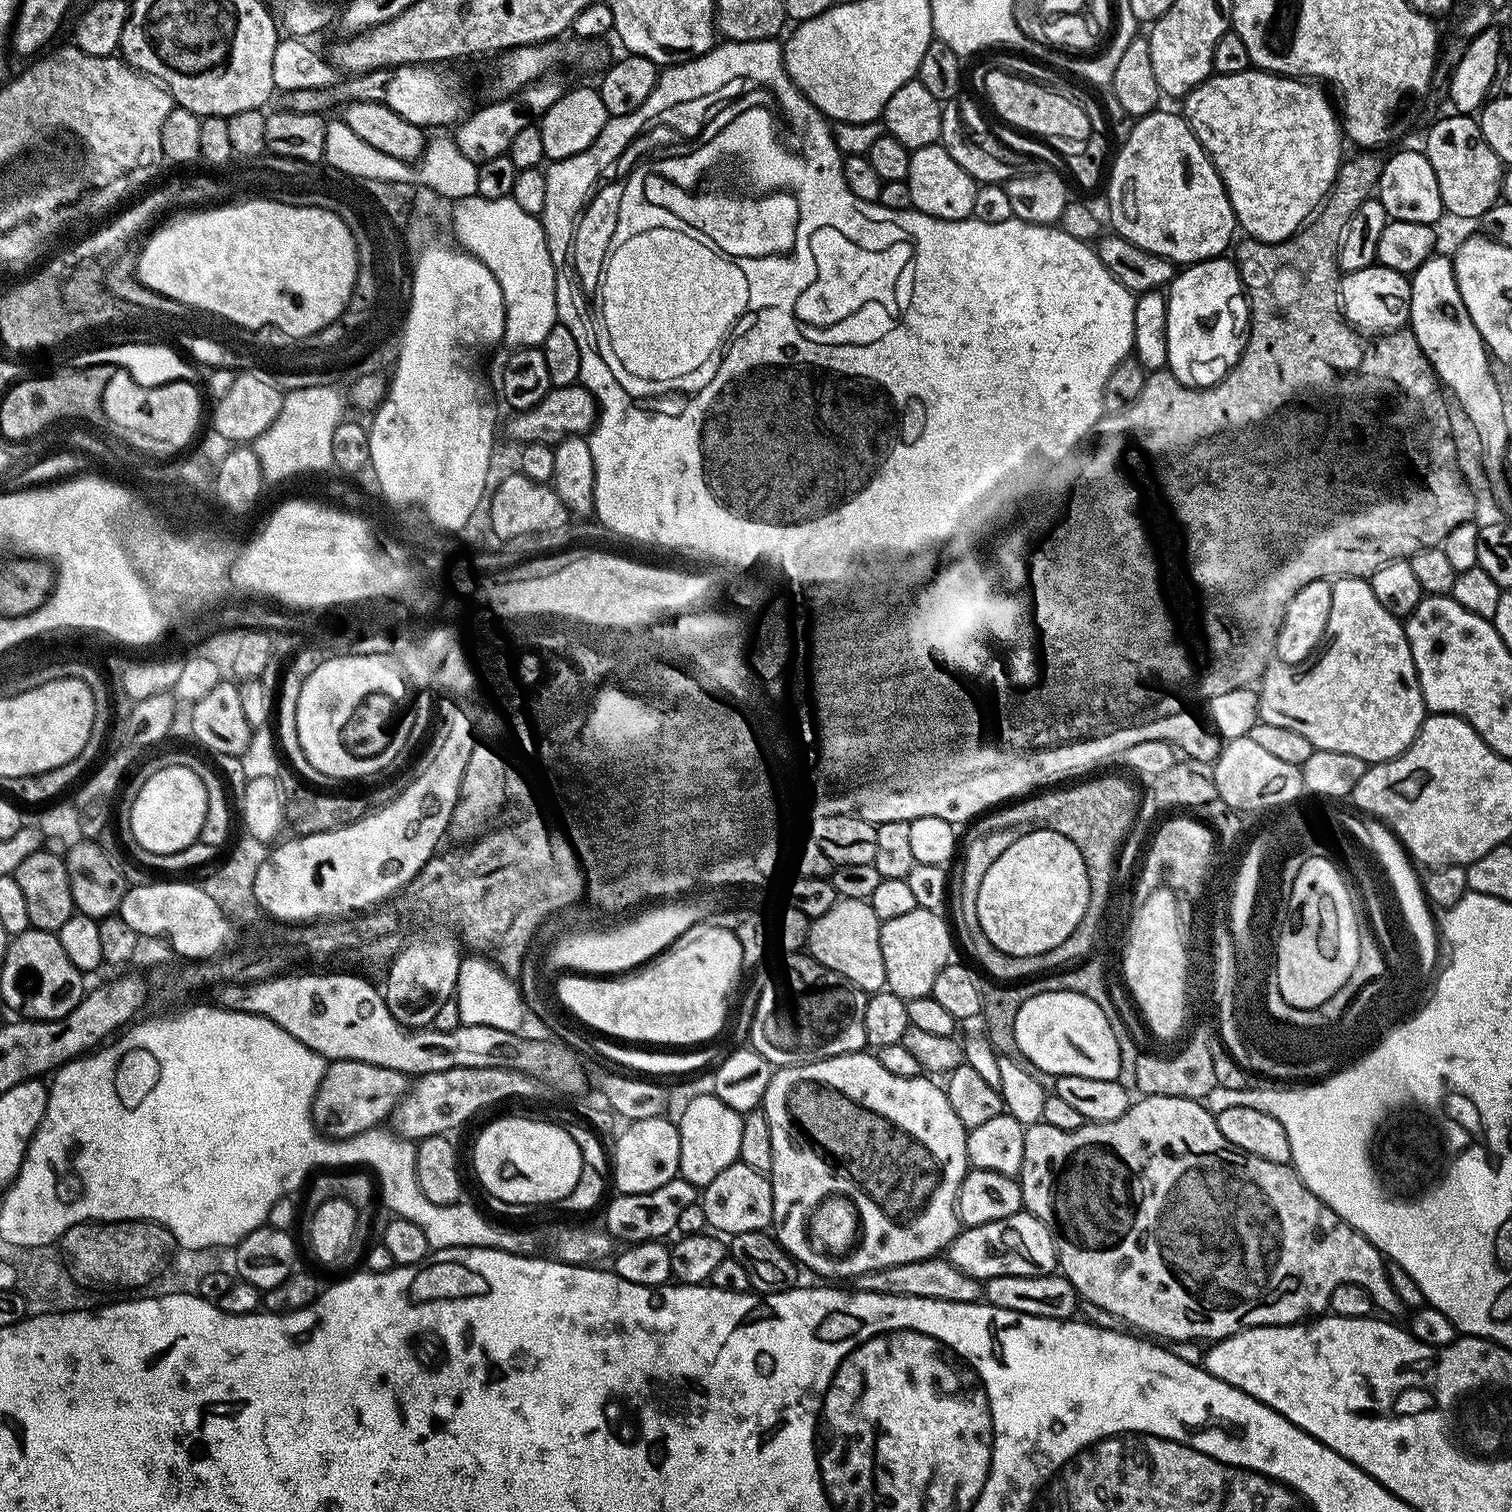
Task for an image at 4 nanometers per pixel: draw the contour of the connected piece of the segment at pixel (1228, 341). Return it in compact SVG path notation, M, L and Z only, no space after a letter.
M1228 258L1199 260L1197 264L1187 265L1183 270L1175 273L1167 289L1166 299L1168 301L1167 371L1174 373L1188 388L1214 386L1236 365L1238 358L1244 352L1244 345L1248 338L1250 301L1246 295L1244 281L1240 278L1239 267Z

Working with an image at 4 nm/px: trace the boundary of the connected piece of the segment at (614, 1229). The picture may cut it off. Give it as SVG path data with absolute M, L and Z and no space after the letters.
M679 1178L666 1182L666 1186L658 1186L658 1190L650 1190L646 1194L616 1194L613 1200L607 1201L604 1212L604 1224L613 1241L622 1241L625 1245L641 1244L647 1240L663 1241L664 1236L673 1235L678 1226L678 1217L686 1210L686 1206L697 1203L698 1190L690 1182Z

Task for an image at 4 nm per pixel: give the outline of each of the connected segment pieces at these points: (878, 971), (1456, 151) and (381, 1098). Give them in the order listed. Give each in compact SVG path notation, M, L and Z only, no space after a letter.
M837 899L826 914L811 921L806 941L807 951L822 966L842 974L854 986L866 993L881 991L885 987L884 959L880 945L881 920L877 918L868 900Z
M1451 114L1444 116L1428 132L1428 141L1422 145L1430 166L1434 166L1434 174L1438 178L1438 188L1442 194L1445 213L1460 220L1479 221L1501 199L1504 187L1506 165L1496 151L1486 142L1480 129L1480 121L1472 114Z
M333 1060L325 1067L322 1082L312 1099L312 1122L321 1136L332 1140L347 1140L359 1132L373 1131L392 1116L409 1087L409 1077L398 1070L386 1070L366 1062Z

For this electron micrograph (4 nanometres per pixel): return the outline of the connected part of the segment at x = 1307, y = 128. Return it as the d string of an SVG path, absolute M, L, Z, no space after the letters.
M1249 70L1225 76L1213 74L1183 97L1183 115L1212 158L1236 215L1236 223L1253 240L1277 244L1295 236L1331 193L1345 155L1342 124L1336 121L1328 96L1304 78Z

